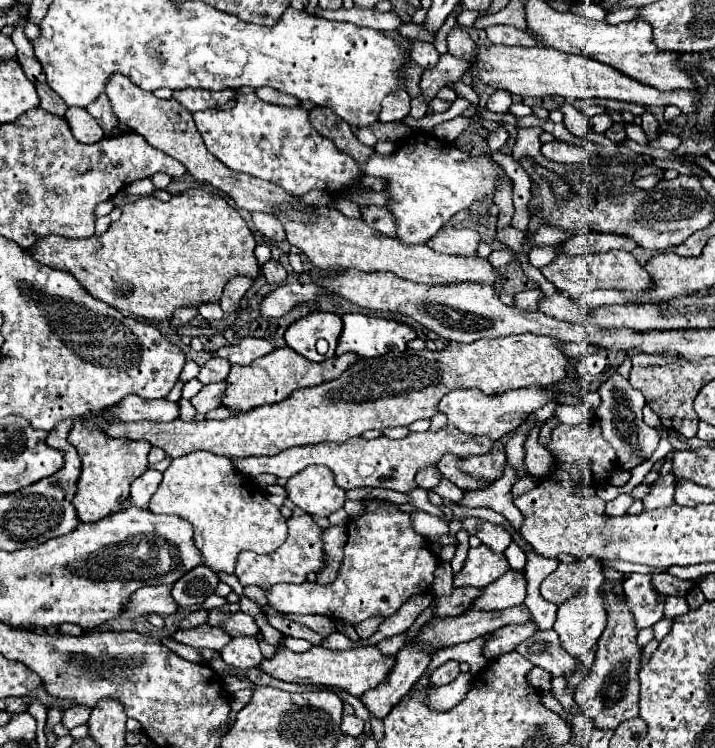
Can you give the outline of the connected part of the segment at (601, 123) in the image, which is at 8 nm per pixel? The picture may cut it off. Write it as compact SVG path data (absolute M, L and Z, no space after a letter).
M601 113L601 115L595 115L593 119L589 119L589 125L593 127L593 131L597 131L597 133L605 133L605 131L613 125L613 119L611 119L611 115Z

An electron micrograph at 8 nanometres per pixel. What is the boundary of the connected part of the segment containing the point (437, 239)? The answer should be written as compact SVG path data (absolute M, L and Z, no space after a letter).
M447 227L447 229L437 231L433 235L433 239L427 241L425 245L435 249L437 253L445 253L445 255L477 255L479 241L481 241L481 237L475 229Z

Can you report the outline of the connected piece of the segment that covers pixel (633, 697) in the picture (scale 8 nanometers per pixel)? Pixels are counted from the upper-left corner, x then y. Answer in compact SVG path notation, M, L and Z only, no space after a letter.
M605 579L601 585L601 595L607 611L607 627L599 637L597 659L575 693L581 713L595 719L595 727L603 731L617 729L619 723L639 715L639 669L643 659L643 649L637 645L637 627L633 613L627 607L627 599L613 591L613 581L615 579Z

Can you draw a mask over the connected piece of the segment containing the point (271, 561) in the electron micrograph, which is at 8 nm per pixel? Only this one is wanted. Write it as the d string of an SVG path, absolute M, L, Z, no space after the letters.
M305 513L301 517L289 517L287 527L289 537L279 549L275 549L275 553L269 555L257 555L251 551L241 553L235 569L235 575L239 577L241 585L259 585L263 589L269 589L275 583L303 583L307 579L307 573L317 573L325 565L321 527L311 519L311 515Z

